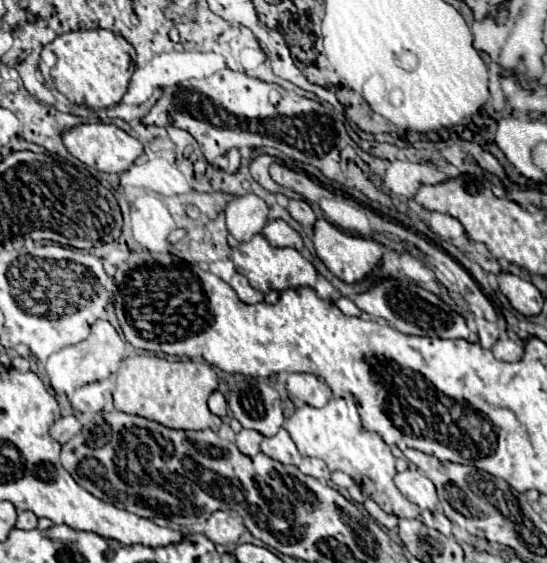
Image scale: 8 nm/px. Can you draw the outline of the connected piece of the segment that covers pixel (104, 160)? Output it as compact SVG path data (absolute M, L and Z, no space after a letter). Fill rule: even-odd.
M103 122L79 124L79 126L65 130L61 134L61 138L63 138L63 144L71 156L79 158L83 164L93 166L101 172L117 172L117 174L125 172L135 162L135 158L143 152L141 142L137 138L129 136L125 130L121 130L115 124L103 124Z

